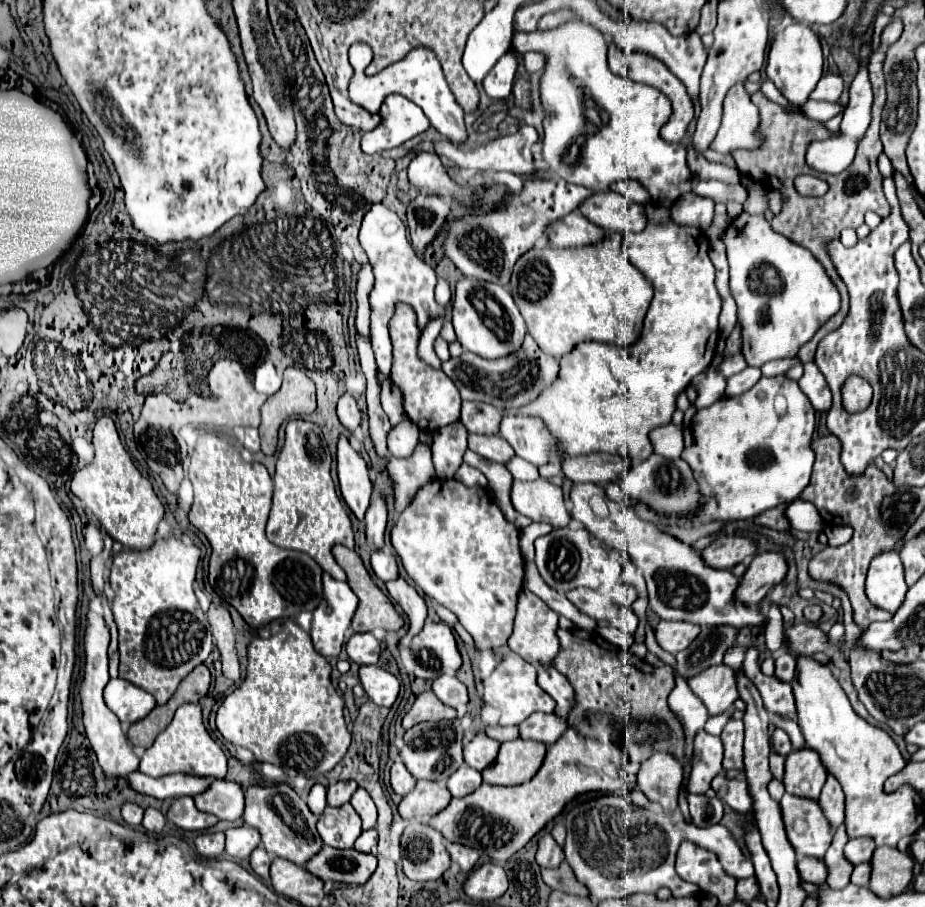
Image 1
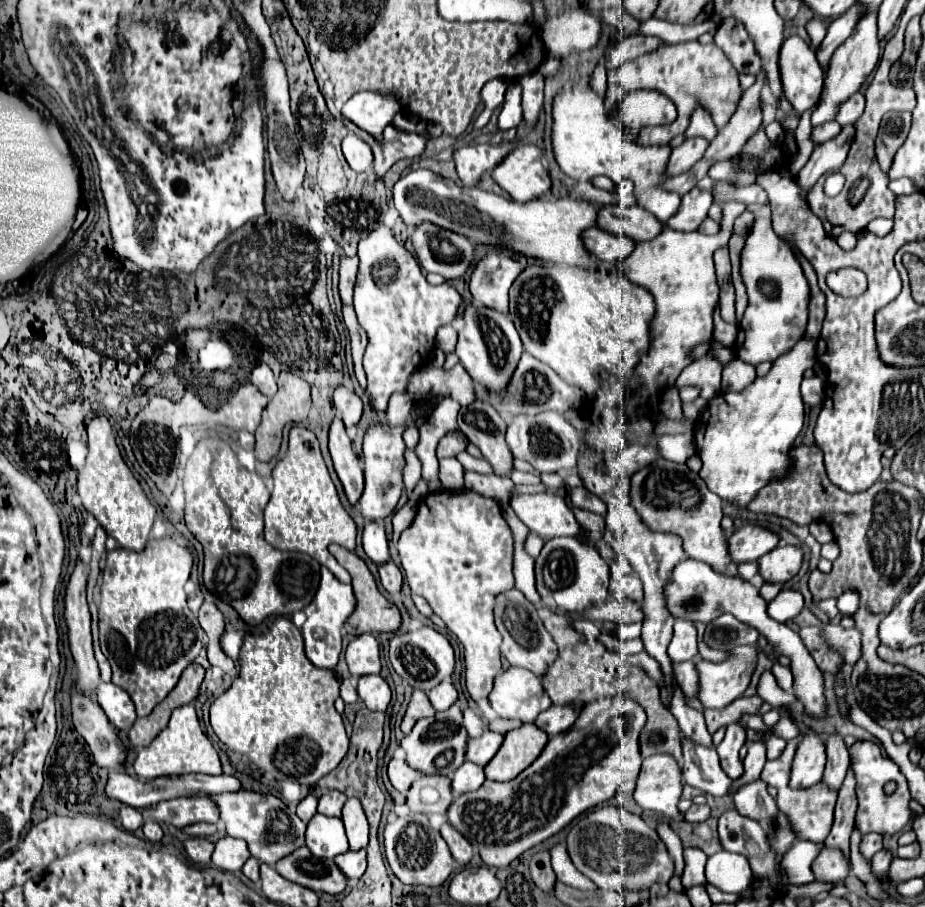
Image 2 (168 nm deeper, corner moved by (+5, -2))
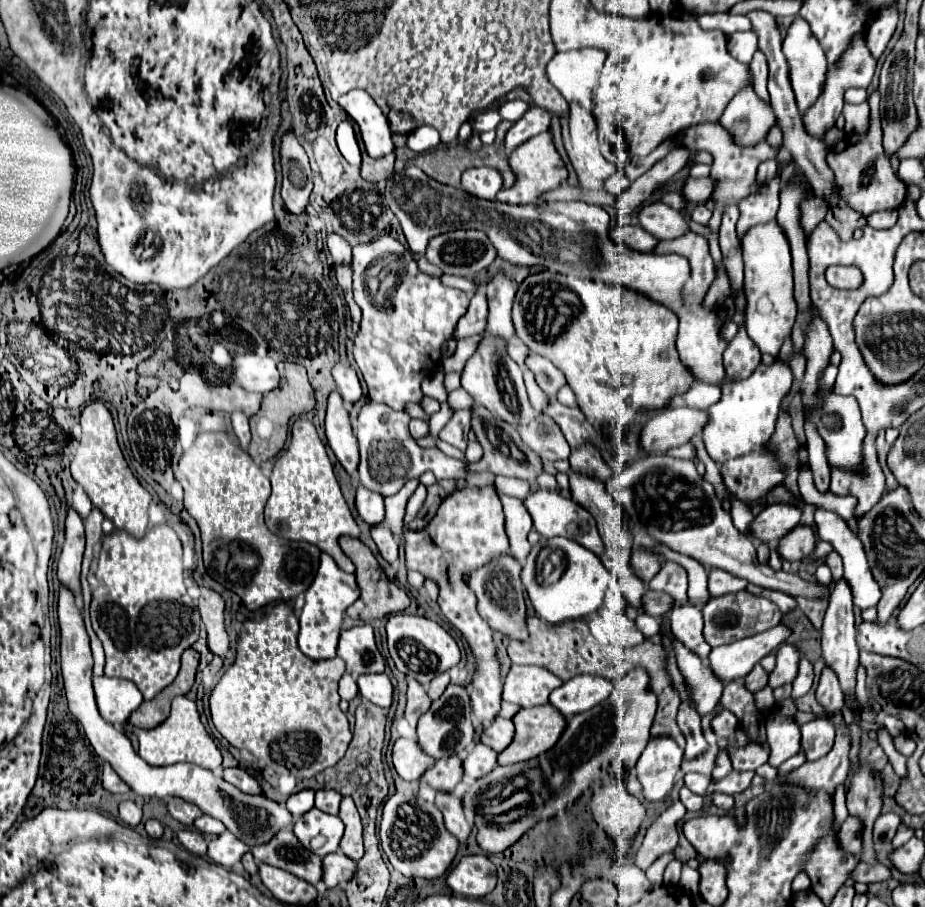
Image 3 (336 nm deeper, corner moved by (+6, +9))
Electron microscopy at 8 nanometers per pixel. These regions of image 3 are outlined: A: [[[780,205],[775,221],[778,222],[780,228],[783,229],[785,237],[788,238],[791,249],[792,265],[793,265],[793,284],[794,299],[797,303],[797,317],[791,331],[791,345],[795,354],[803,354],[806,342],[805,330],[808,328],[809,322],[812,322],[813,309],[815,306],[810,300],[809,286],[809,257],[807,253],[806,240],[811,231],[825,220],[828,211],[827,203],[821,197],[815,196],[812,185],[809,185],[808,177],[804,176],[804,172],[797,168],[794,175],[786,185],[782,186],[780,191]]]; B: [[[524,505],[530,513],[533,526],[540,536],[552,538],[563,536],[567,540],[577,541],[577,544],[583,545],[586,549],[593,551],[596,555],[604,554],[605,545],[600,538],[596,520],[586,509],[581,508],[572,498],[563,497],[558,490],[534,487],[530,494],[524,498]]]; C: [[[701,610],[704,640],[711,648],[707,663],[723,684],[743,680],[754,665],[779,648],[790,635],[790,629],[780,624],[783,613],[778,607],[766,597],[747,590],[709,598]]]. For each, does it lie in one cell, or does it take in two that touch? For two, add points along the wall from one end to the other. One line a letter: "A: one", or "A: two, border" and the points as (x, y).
A: two, border (814, 197), (806, 199), (799, 206), (799, 223), (806, 236)
B: one
C: two, border (779, 624), (754, 635), (745, 636), (742, 639), (711, 648)

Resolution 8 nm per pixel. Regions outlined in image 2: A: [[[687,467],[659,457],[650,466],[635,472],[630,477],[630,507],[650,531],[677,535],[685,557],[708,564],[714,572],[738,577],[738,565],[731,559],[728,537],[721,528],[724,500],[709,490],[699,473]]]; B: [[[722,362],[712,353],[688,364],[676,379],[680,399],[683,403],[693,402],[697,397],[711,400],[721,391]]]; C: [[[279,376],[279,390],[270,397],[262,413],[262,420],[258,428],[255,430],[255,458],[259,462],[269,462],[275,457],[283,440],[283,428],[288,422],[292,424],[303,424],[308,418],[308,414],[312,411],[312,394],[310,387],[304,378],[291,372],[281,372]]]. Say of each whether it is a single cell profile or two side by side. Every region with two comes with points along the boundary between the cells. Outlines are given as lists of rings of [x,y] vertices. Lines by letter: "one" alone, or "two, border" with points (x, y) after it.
A: one
B: two, border (678, 388), (686, 384), (696, 385), (700, 390), (700, 396)
C: one

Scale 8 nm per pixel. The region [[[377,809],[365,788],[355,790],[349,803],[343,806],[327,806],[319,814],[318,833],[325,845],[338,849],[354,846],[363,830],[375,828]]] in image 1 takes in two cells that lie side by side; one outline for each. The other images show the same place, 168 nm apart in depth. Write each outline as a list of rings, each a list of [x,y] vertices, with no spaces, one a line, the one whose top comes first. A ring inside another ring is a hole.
[[[359,787],[355,790],[349,804],[352,804],[355,812],[357,812],[360,819],[362,819],[363,830],[369,830],[369,828],[376,827],[377,809],[374,805],[374,800],[372,800],[365,788]]]
[[[349,803],[338,807],[327,806],[319,814],[317,829],[325,845],[338,849],[352,848],[363,832],[362,819]]]

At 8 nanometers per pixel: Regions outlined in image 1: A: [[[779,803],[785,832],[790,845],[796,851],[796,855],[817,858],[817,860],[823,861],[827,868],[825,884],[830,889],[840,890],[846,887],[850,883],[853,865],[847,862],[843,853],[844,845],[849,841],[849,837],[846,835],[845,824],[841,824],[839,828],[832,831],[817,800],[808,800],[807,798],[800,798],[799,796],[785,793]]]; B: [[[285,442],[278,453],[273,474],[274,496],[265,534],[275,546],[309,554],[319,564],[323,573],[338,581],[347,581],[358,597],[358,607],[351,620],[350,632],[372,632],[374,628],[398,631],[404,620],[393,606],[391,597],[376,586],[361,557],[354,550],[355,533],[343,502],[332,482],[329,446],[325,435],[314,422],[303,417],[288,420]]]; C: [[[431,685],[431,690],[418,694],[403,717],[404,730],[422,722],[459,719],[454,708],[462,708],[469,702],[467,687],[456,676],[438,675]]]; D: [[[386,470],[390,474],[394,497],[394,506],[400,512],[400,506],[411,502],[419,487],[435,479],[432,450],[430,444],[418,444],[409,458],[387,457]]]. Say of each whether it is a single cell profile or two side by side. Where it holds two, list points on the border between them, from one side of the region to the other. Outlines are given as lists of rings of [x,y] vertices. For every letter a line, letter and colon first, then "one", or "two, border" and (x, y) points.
A: two, border (833, 831), (832, 839), (823, 855), (823, 860)
B: two, border (353, 549), (341, 543), (336, 543), (330, 549), (333, 559), (343, 571), (347, 580)
C: two, border (431, 690), (441, 701), (453, 708)
D: one

